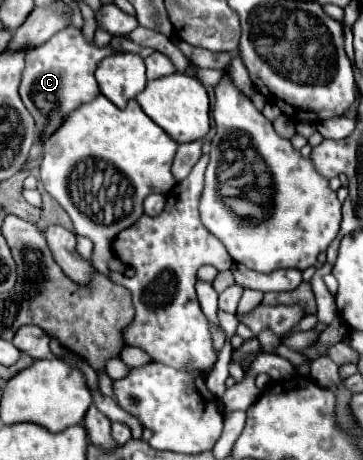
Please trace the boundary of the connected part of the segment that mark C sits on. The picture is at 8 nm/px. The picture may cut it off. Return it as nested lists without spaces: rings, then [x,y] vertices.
[[[73,25],[61,29],[43,45],[27,51],[19,95],[27,111],[33,115],[37,135],[43,141],[49,139],[61,127],[63,119],[71,111],[75,111],[83,103],[93,101],[99,95],[99,87],[93,73],[97,69],[97,63],[113,53],[117,53],[117,49],[113,49],[111,45],[97,47],[93,41],[87,41],[83,33]]]

